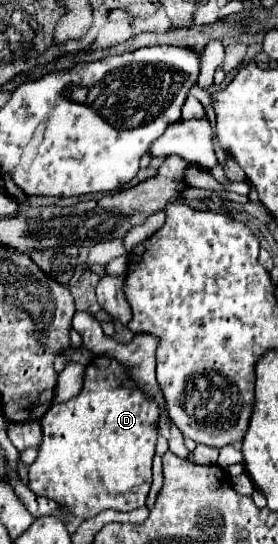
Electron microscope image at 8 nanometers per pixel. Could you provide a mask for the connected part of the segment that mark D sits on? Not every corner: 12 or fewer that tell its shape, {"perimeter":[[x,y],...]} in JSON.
{"perimeter":[[110,357],[42,417],[28,487],[68,515],[134,511],[160,407]]}

